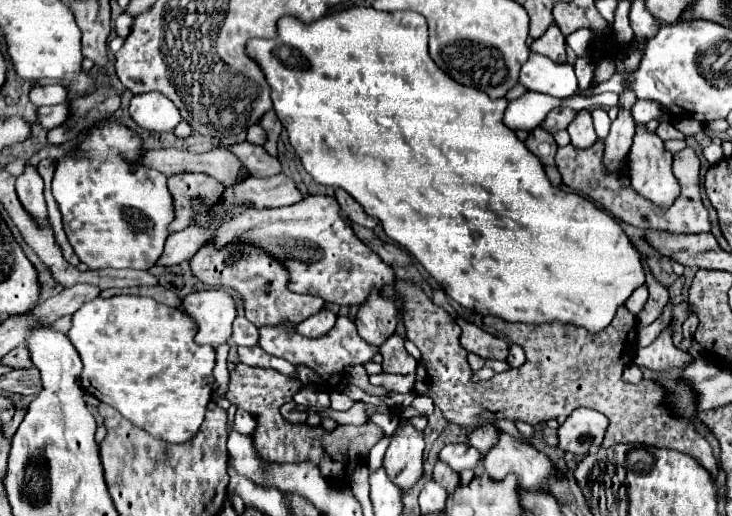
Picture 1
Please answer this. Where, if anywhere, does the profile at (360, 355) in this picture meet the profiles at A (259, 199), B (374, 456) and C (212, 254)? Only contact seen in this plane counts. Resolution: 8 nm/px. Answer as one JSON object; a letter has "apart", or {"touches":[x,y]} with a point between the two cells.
{"A":"apart","B":"apart","C":{"touches":[278,322]}}

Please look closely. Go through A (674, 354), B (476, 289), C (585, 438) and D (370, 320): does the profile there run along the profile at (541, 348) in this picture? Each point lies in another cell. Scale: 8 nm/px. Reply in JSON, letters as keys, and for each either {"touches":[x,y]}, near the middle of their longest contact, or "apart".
{"A":{"touches":[634,355]},"B":{"touches":[556,321]},"C":{"touches":[599,412]},"D":{"touches":[399,304]}}

